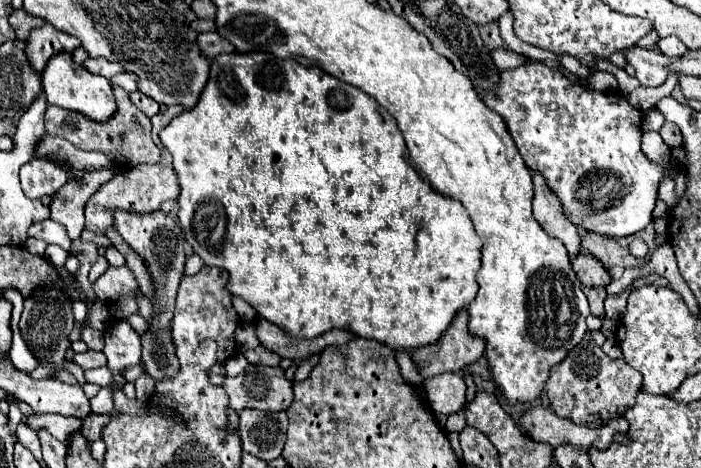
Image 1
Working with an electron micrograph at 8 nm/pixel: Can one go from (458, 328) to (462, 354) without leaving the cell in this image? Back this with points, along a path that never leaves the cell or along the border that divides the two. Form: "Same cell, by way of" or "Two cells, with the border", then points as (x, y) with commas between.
Same cell, by way of (458, 341)

